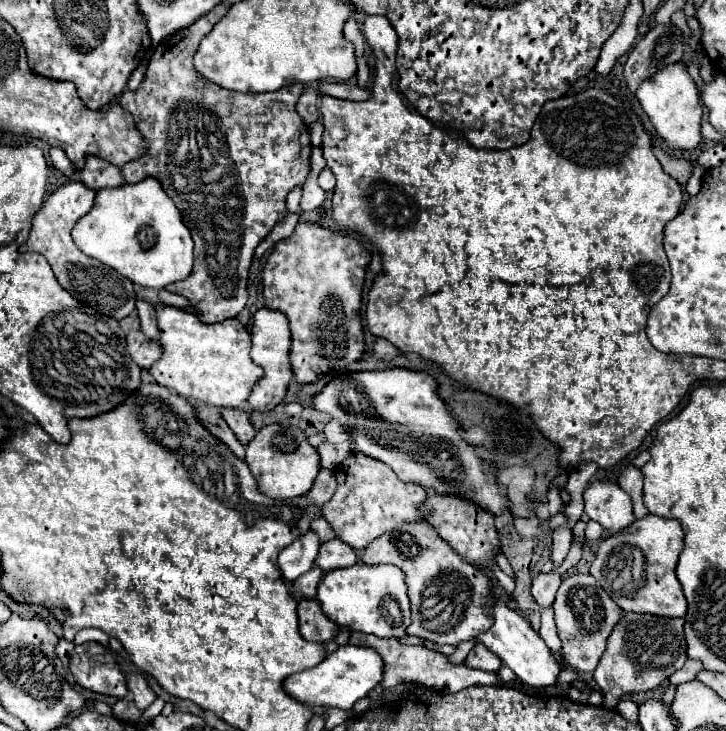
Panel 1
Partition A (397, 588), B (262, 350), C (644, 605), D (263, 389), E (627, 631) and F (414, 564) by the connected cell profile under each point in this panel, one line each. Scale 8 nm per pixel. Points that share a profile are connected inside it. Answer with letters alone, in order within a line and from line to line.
A
B D
C
E
F

